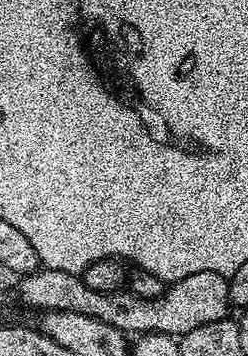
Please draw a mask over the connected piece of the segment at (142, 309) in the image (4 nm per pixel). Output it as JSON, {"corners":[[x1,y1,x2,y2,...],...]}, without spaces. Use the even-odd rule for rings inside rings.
{"corners":[[42,267,33,271,30,275,21,276,17,280,18,299,26,307,31,307,35,313,45,311,63,310,71,313,82,313,87,317,94,317,104,321,107,325,115,326,116,329,125,333,132,333,135,336,149,335,173,335,181,337,192,333,192,329,200,329,200,325,208,325,208,321,220,321,231,314,232,304,230,301,230,281,227,276,220,273,192,273,192,277,184,277,180,281,169,284,166,291,155,299,136,297,129,289,114,291,112,293,96,293,96,289,88,289,84,285,81,275,72,273,60,273,60,269,48,269]]}

